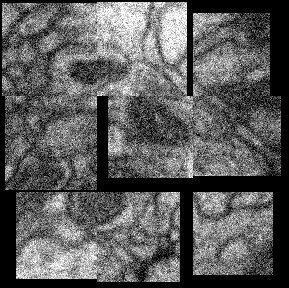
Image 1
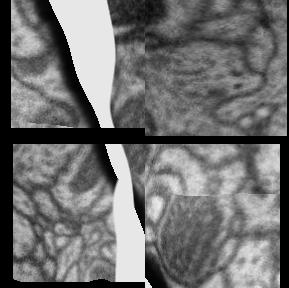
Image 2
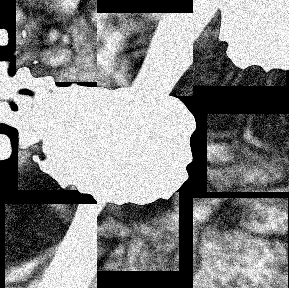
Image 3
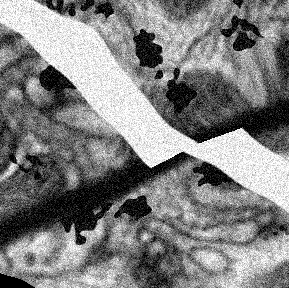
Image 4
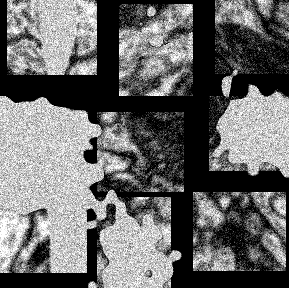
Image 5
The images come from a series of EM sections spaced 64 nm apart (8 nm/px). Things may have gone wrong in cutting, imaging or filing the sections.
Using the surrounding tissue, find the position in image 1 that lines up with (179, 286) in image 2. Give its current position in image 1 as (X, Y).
(63, 208)

